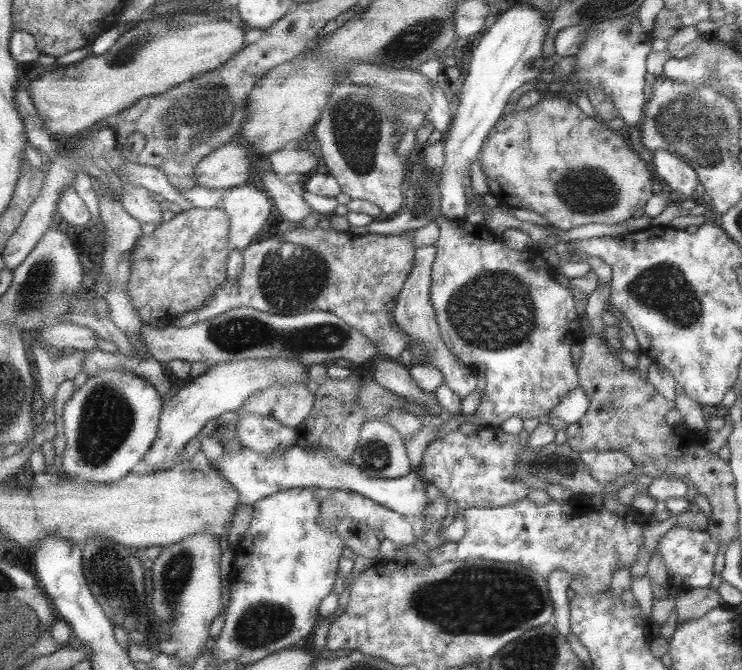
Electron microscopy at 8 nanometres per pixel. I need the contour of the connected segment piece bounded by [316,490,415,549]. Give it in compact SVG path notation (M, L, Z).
M333 490L328 498L324 498L319 504L316 523L321 528L329 528L336 523L339 517L349 517L359 523L364 524L370 529L381 533L385 539L395 545L395 548L403 548L411 542L415 542L411 522L407 521L403 515L398 515L396 512L387 510L379 503L363 498L358 494L349 491Z

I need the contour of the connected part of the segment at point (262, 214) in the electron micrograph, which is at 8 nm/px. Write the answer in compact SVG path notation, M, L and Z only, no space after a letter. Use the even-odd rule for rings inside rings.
M252 182L233 189L222 195L220 209L227 212L231 220L229 229L229 250L243 252L265 224L273 205L261 188Z

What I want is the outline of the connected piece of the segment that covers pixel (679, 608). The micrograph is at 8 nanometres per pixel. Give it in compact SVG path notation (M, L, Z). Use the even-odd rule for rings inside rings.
M709 587L690 588L678 592L673 599L678 622L703 616L703 614L709 612L712 608L723 605L719 593Z

